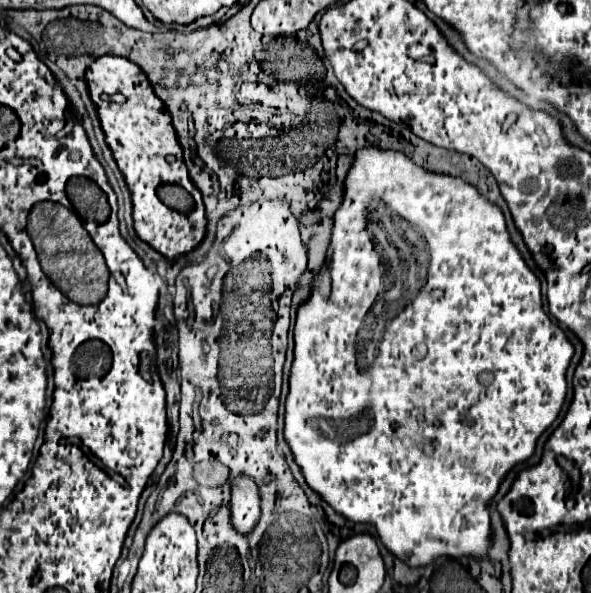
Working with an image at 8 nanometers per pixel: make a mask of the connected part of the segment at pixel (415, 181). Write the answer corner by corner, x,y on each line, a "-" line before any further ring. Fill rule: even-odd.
377,146
361,148
355,152
353,164
343,182
343,202
333,216
331,242
329,242
325,260
327,260
325,272
329,274
329,280
321,280
321,276
317,274
313,278
311,296
305,302
301,302
297,308
295,360
293,360
291,374
289,374
289,394
285,400
285,428
283,428
283,438
285,438
287,446
291,448
293,460
299,464
307,486
313,492
317,492
323,502
327,502
337,514
345,516
347,520
351,520
355,524
373,524
383,546
393,556
397,556
401,562
405,562
409,568
429,566
439,556
447,556
447,558
471,556
475,560
485,560
489,556
489,548
493,546
489,504
491,504
493,496
497,494
503,478
517,464
521,464
533,456
539,436
559,416
561,406
565,402
565,394
567,394
565,374
567,374
569,362
575,354
575,348
569,342
567,334
557,324
553,324
551,318
543,310
539,278
531,272
531,268
525,264
521,252
513,244
513,240
507,232
507,224
505,224
501,208
497,204
489,202
485,196
481,196
475,186
465,182
465,178
439,174
439,172
421,168
415,162
411,162
403,152
381,150
-
373,200
383,200
389,208
397,208
399,216
403,216
407,222
411,222
425,234
425,240
429,242
431,262
429,262
427,284
423,286
423,290
401,314
397,314
391,320
391,324
383,332
383,342
379,342
379,346
373,348
371,358
365,358
367,352
363,352
359,348
357,332
365,320
365,314
369,312
369,308
373,306
373,302
381,290
381,276
383,276
379,270
379,256
373,248
371,236
367,234
365,212
367,212
367,204
371,204
-
467,408
475,408
475,416
467,416
-
415,420
419,420
419,432
411,432
411,428
407,428
407,432
395,432
395,428
393,428
395,422
397,424
415,424
-
429,442
439,444
439,456
427,456
423,452
423,446

